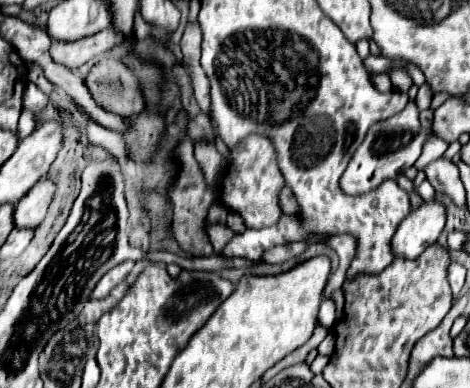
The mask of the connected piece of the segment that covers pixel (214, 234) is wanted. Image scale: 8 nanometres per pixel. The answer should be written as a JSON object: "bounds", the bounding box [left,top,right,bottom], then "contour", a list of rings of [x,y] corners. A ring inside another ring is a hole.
{"bounds":[208,222,238,252],"contour":[[[208,222],[208,234],[210,234],[210,242],[212,242],[212,246],[214,246],[214,250],[216,252],[220,252],[224,246],[226,246],[226,242],[230,242],[234,236],[238,236],[236,232],[232,232],[228,226],[224,226],[224,224],[212,224],[212,222]]]}

